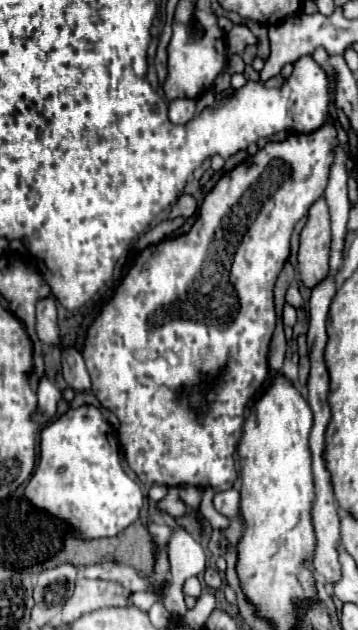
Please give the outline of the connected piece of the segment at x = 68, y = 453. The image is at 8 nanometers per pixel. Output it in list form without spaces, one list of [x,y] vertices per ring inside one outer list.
[[[94,405],[70,409],[58,421],[46,423],[46,427],[40,433],[40,463],[26,485],[26,497],[38,509],[44,509],[68,521],[82,539],[112,537],[124,531],[128,525],[132,525],[138,519],[140,509],[144,505],[144,495],[140,485],[132,481],[120,465],[116,431],[104,421],[102,413]]]

